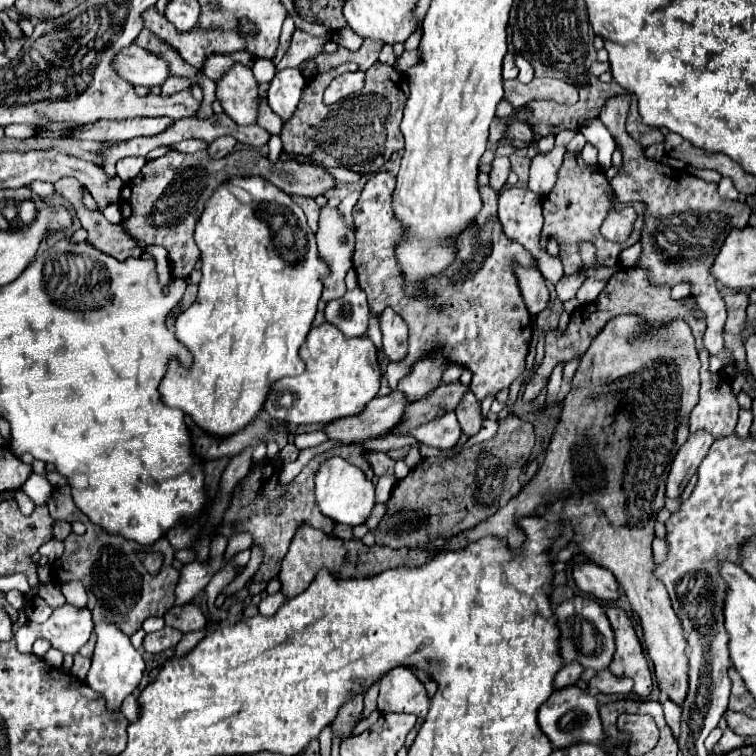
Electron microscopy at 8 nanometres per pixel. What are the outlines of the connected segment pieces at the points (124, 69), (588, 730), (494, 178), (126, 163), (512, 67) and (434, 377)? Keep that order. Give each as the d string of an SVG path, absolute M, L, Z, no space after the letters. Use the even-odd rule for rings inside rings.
M138 45L122 49L118 61L114 61L114 67L118 69L118 75L130 81L132 85L162 87L162 83L170 77L168 61Z
M570 685L566 689L554 691L550 695L550 699L538 709L538 725L540 725L540 729L546 733L546 737L550 739L550 743L556 749L568 747L568 745L578 743L578 741L584 741L584 743L606 741L606 733L604 733L602 723L600 723L596 699L590 693L586 693L580 687L576 687L576 685ZM566 715L572 715L572 717L564 719Z
M496 157L492 163L492 171L490 171L490 187L494 191L500 191L508 179L510 173L510 157Z
M128 157L128 159L120 159L118 165L116 165L116 171L118 171L118 177L122 181L132 181L140 169L144 167L146 163L146 157Z
M506 53L502 75L504 75L504 79L514 79L518 75L518 67L516 67L516 61L514 61L514 53Z
M426 357L418 361L410 373L398 383L398 391L402 391L410 401L424 399L434 387L442 381L442 371L446 369L448 361L444 357Z

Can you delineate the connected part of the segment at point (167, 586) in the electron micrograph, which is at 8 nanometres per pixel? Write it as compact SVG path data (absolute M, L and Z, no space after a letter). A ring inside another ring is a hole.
M88 531L86 539L78 539L66 549L66 563L60 565L60 573L66 577L64 581L82 581L88 591L88 609L94 615L94 623L114 621L126 635L136 633L146 617L162 617L170 607L174 607L176 583L180 573L172 567L174 549L170 547L164 536L150 546L138 545L134 541L126 541L120 535L106 535L98 531ZM160 552L164 563L158 575L150 575L146 567L140 563L138 553Z

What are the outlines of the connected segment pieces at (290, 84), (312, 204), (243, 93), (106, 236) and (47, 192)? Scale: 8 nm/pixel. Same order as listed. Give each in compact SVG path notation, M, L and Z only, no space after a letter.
M284 69L274 75L268 89L268 105L284 123L294 115L304 85L306 79L298 69Z
M294 197L294 201L298 201L298 205L304 209L310 229L316 231L318 229L318 213L320 213L320 207L316 205L316 201L308 199L308 197Z
M234 65L218 83L216 97L222 101L224 111L238 125L254 125L258 121L258 83L252 69L244 65Z
M78 207L76 215L82 227L88 231L86 241L90 241L90 245L98 251L112 255L118 261L142 255L138 243L120 225L110 223L100 211L88 211L86 207Z
M34 180L27 185L34 193L41 198L53 198L58 196L52 183Z

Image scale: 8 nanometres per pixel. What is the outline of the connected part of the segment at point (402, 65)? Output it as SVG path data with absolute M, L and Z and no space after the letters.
M404 51L400 57L398 57L398 61L394 63L394 69L398 71L398 73L406 73L406 69L410 69L414 63L418 63L420 61L420 55L416 53L416 51Z

